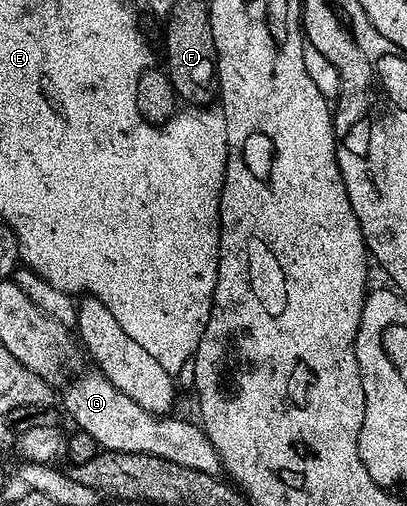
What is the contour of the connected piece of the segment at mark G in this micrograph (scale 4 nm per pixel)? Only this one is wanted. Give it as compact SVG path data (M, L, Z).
M99 372L77 378L65 390L65 410L73 417L73 426L90 434L102 451L114 450L124 454L154 454L183 468L220 475L223 467L211 440L200 425L192 426L174 416L154 416L147 413L131 396L123 396L111 380Z

